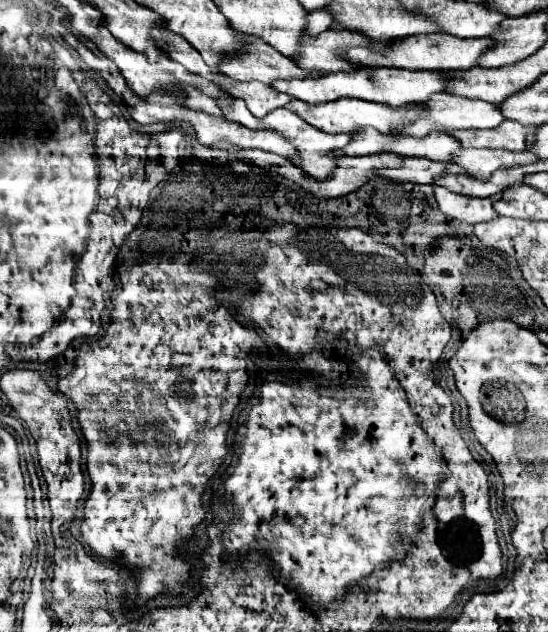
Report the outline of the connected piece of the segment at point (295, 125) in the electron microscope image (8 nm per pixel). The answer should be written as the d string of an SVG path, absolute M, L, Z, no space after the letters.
M231 100L231 102L219 102L219 108L225 112L225 116L231 120L231 122L239 122L243 126L247 126L249 130L277 130L279 134L283 134L289 142L293 142L293 146L299 150L299 158L293 158L293 164L299 166L301 170L305 170L309 176L313 176L315 180L325 180L333 170L335 170L335 158L333 158L333 152L341 150L345 144L351 142L351 136L349 134L327 134L311 124L307 124L303 118L299 118L295 112L287 110L287 108L275 108L271 114L267 114L265 118L255 118L243 100Z

